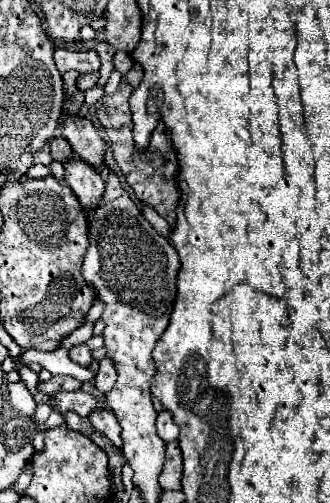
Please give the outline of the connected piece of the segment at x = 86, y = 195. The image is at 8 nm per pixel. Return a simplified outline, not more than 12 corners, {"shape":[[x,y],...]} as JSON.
{"shape":[[78,156],[64,162],[66,182],[86,212],[106,188],[100,174]]}

